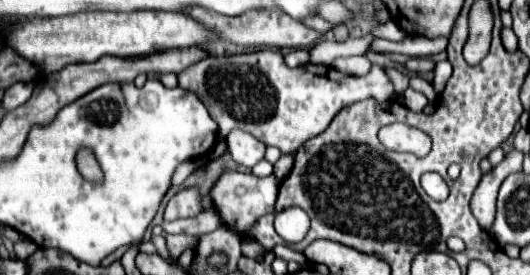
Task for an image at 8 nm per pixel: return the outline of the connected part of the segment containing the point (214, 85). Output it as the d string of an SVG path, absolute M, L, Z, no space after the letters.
M272 49L228 57L206 57L178 77L180 87L196 93L206 105L208 113L218 123L222 137L232 129L242 129L264 145L278 147L282 153L294 153L304 141L322 133L340 107L368 97L384 103L396 95L392 81L378 65L362 77L350 77L334 67L314 63L290 69L284 65L282 53Z

